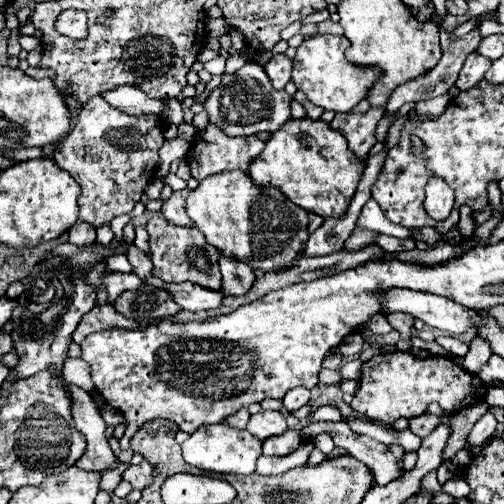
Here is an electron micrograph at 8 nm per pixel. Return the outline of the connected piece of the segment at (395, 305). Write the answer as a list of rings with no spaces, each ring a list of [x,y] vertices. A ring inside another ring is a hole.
[[[393,288],[385,300],[385,312],[381,314],[391,314],[391,312],[405,312],[411,314],[413,318],[423,320],[427,326],[437,328],[447,332],[449,336],[457,336],[473,324],[479,324],[479,318],[475,312],[467,310],[465,306],[445,300],[445,296],[433,296],[427,292],[409,292],[409,288]]]

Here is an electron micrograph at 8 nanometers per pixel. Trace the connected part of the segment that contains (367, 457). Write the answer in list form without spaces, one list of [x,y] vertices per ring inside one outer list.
[[[341,420],[341,422],[313,422],[303,428],[301,440],[313,440],[321,432],[329,432],[329,436],[333,438],[337,448],[347,450],[351,456],[355,456],[357,460],[367,464],[367,468],[375,476],[375,484],[385,486],[391,480],[397,480],[401,476],[397,458],[387,450],[387,446],[369,438],[369,436],[361,436],[357,432],[353,434],[351,428],[345,424],[345,420]]]

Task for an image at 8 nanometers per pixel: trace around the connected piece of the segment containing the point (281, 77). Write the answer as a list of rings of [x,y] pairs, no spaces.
[[[275,54],[267,64],[265,72],[271,78],[275,90],[283,90],[285,84],[291,80],[291,58],[287,54]]]

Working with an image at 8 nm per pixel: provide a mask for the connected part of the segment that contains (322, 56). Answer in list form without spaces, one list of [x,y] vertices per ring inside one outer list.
[[[315,34],[301,42],[297,54],[293,58],[293,84],[301,90],[313,104],[323,110],[333,112],[349,112],[355,104],[359,104],[369,86],[379,80],[381,72],[375,68],[357,68],[345,60],[345,50],[349,48],[349,40],[345,36],[333,34]]]

